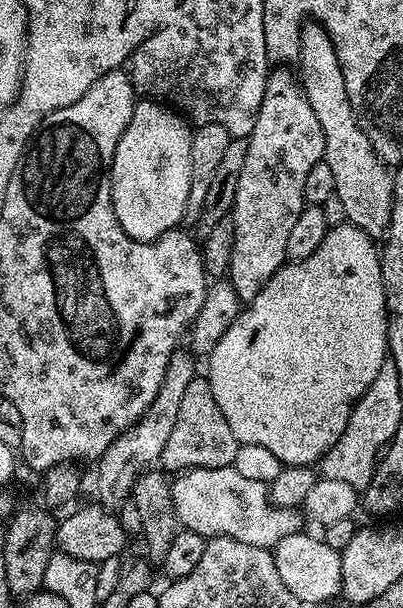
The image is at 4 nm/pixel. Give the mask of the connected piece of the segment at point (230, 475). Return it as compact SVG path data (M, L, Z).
M219 467L218 469L194 469L177 474L172 479L172 496L176 510L176 522L183 530L193 531L205 537L225 535L238 541L246 541L246 545L258 545L269 549L275 548L282 537L301 534L300 519L302 515L295 507L275 507L272 504L269 484L262 481L250 481L242 477L235 467Z

